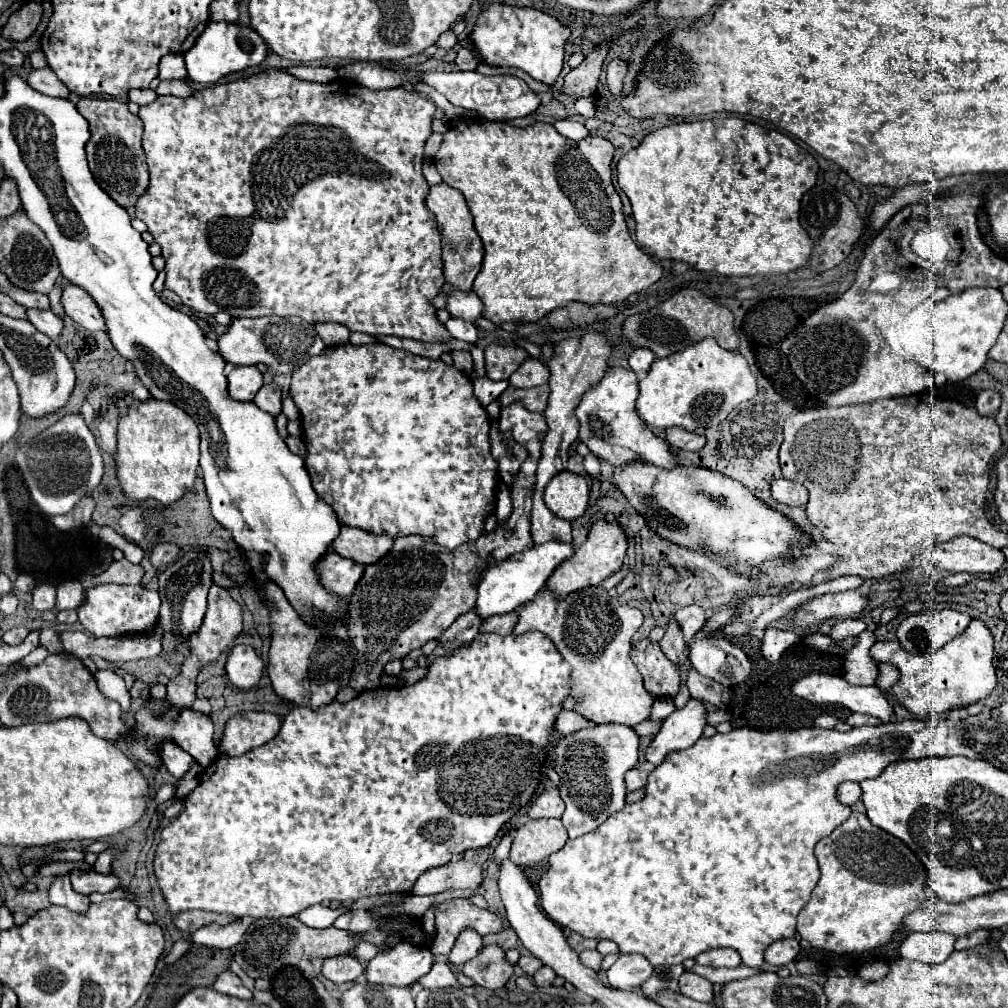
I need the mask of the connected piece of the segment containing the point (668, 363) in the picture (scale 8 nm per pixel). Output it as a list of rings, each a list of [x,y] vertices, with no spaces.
[[[704,338],[698,344],[652,362],[640,380],[636,412],[650,428],[666,430],[678,426],[690,432],[702,432],[720,424],[738,404],[754,396],[756,378],[746,358],[740,352],[724,350],[714,338]]]

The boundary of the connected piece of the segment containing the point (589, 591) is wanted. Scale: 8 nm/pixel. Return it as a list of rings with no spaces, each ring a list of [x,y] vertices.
[[[590,586],[564,600],[556,600],[552,592],[540,590],[518,614],[520,618],[514,628],[516,636],[532,630],[542,632],[572,666],[570,696],[578,700],[574,712],[596,724],[620,722],[626,726],[636,726],[650,716],[656,698],[644,688],[642,676],[630,658],[632,636],[642,624],[642,612],[638,608],[622,604],[602,586]]]

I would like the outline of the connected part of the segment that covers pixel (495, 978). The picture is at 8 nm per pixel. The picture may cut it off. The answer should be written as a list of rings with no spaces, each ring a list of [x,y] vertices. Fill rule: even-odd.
[[[486,944],[476,958],[462,966],[462,974],[470,976],[482,988],[500,990],[512,978],[514,966],[506,960],[506,954],[498,944]]]

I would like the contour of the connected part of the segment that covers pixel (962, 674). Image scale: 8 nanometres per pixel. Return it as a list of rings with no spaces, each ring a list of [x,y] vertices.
[[[972,620],[968,630],[931,653],[910,654],[898,640],[874,642],[870,648],[870,658],[876,664],[892,664],[898,668],[900,678],[890,688],[898,706],[906,708],[917,717],[938,718],[940,714],[954,708],[968,708],[974,702],[986,698],[996,688],[996,670],[992,664],[992,634],[982,620]]]

